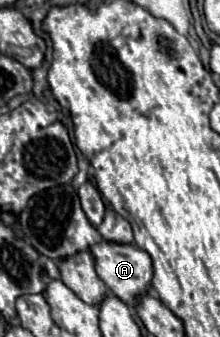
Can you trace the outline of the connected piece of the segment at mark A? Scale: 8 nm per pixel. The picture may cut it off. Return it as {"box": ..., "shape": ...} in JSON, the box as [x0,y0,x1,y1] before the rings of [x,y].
{"box":[90,240,152,306],"shape":[[[102,240],[100,244],[94,244],[90,248],[90,254],[94,256],[96,274],[108,286],[108,290],[118,298],[122,298],[122,302],[126,302],[128,306],[134,306],[138,296],[148,292],[150,278],[152,278],[152,260],[136,244],[116,244],[116,242]]]}

